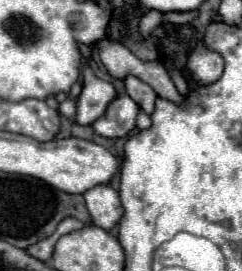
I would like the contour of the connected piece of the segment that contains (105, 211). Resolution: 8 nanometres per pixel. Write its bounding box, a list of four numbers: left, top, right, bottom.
[83,185,123,229]

